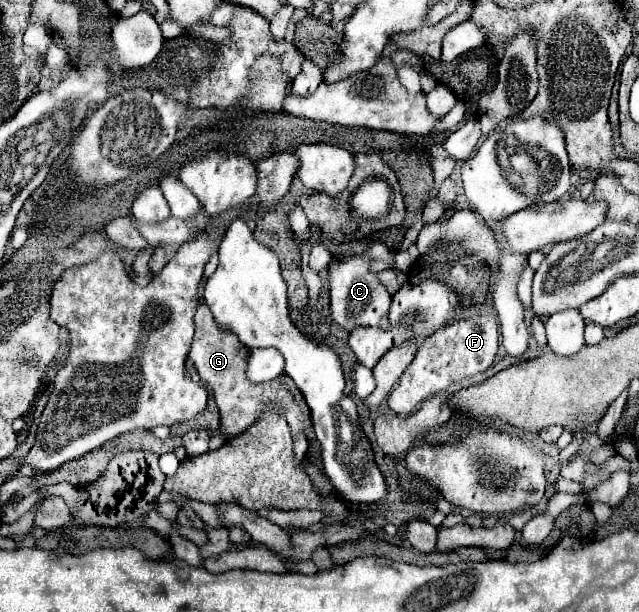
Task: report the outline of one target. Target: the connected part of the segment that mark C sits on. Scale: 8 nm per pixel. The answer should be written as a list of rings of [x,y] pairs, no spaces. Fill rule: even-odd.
[[[340,256],[334,258],[328,268],[330,280],[330,316],[336,324],[346,330],[358,326],[378,326],[380,318],[388,314],[390,294],[386,286],[378,280],[374,272],[370,272],[370,260],[364,256]]]

